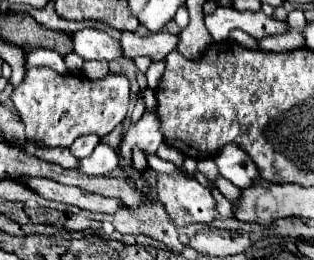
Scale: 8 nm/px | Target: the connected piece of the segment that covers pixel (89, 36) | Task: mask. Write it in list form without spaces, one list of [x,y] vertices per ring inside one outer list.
[[[84,28],[72,36],[74,52],[80,54],[84,60],[106,60],[112,62],[122,56],[120,40],[114,40],[102,30]]]

